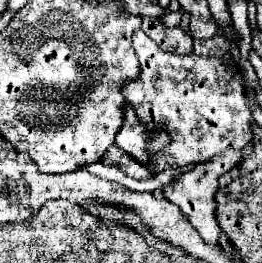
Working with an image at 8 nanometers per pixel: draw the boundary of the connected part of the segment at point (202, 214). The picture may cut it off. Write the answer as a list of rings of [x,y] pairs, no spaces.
[[[226,151],[226,153],[220,153],[220,155],[214,155],[214,159],[210,159],[206,163],[200,163],[192,171],[182,173],[178,179],[174,179],[174,181],[170,181],[168,185],[162,187],[164,195],[172,203],[182,207],[182,211],[188,215],[188,219],[192,221],[192,225],[198,229],[198,233],[202,235],[202,239],[206,243],[218,245],[218,235],[220,235],[220,227],[216,223],[216,199],[214,199],[214,195],[218,191],[218,177],[222,173],[230,171],[238,161],[240,161],[238,151]]]

